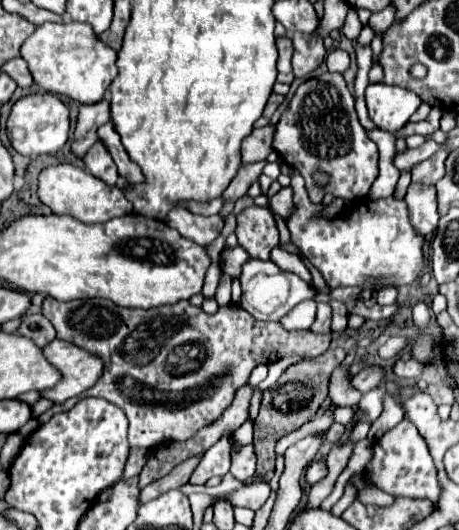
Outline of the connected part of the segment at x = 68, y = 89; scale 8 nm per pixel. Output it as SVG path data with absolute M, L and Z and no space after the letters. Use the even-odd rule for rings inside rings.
M44 23L24 41L20 49L22 59L28 63L28 71L38 89L58 93L80 103L96 103L104 97L108 85L118 75L116 51L102 45L90 25L82 23Z

